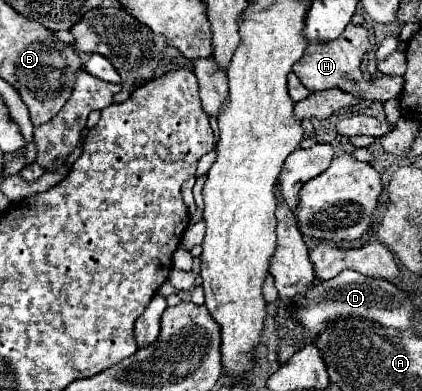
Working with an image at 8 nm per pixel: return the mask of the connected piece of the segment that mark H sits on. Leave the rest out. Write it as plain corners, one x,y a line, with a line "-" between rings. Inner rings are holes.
348,25
342,33
342,37
338,37
338,41
330,41
330,45
308,45
302,59
292,67
292,71
296,73
296,77
302,81
302,85
310,91
310,93
318,93
318,91
326,91
326,89
340,89
346,93
352,93
354,97
364,99
364,93
360,89
360,85
364,83
362,71
360,71
360,63
364,53
370,47
370,37
366,27
362,25

